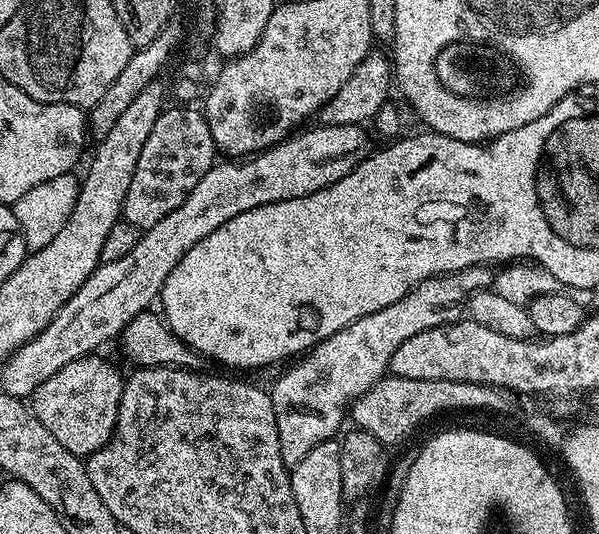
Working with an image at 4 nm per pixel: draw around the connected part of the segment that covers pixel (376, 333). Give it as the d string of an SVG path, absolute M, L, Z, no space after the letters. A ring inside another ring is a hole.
M472 265L467 267L463 271L455 271L454 273L440 273L435 275L431 279L423 279L423 283L419 283L415 287L411 287L411 291L407 291L407 295L403 295L403 299L399 299L395 303L391 303L391 307L383 307L383 311L371 311L371 315L363 315L363 319L355 319L355 323L351 323L347 327L343 327L339 331L335 331L335 335L331 335L327 339L323 339L314 345L308 353L304 354L300 359L294 360L292 364L288 366L289 370L274 383L273 389L269 393L271 403L275 407L275 423L279 427L279 451L283 455L283 463L286 467L292 467L299 463L299 459L306 457L308 453L312 451L314 447L319 447L319 443L324 441L332 441L338 436L337 428L340 427L344 421L347 421L347 410L352 406L353 402L358 401L361 396L364 395L371 387L375 387L375 383L380 381L382 377L389 373L389 364L391 363L391 355L395 355L395 351L399 351L399 347L403 347L403 343L407 343L407 339L411 339L415 335L419 335L424 329L434 329L435 327L443 327L444 325L450 325L453 321L462 320L463 309L468 301L476 295L476 293L482 293L484 289L490 288L495 281L494 270L487 265Z

